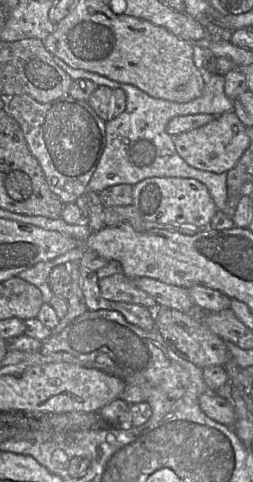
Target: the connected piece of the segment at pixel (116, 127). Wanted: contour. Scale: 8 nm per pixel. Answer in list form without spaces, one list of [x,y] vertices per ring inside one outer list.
[[[53,56],[53,59],[74,81],[90,80],[98,86],[121,89],[126,94],[125,111],[120,116],[107,122],[107,145],[90,180],[89,189],[95,192],[103,192],[114,185],[135,185],[150,177],[193,178],[208,188],[217,210],[224,210],[227,197],[227,172],[216,174],[188,165],[177,153],[173,136],[166,132],[169,121],[176,116],[194,114],[220,116],[223,113],[232,111],[234,104],[225,94],[225,77],[223,75],[212,74],[208,70],[201,69],[204,80],[202,96],[187,103],[177,103],[153,98],[133,85],[119,83],[96,73],[72,68],[57,56]]]

